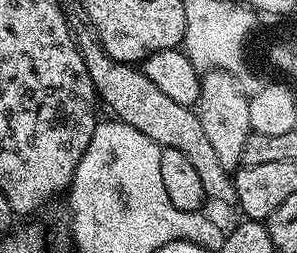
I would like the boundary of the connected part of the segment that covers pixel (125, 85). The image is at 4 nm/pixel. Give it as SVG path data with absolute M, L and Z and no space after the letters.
M89 26L74 28L74 41L78 44L80 54L84 58L84 64L88 66L88 78L92 78L92 86L97 99L102 100L111 108L113 115L122 120L128 126L140 130L140 134L148 134L152 142L156 142L161 149L171 148L180 150L185 154L192 167L196 170L200 182L204 185L206 203L204 211L206 217L223 230L234 228L243 219L242 207L236 198L236 186L231 169L225 168L212 141L204 134L204 126L200 126L200 118L194 108L180 106L168 98L168 94L156 87L153 82L142 73L141 67L132 64L122 64L119 60L113 60L104 50L96 30Z

